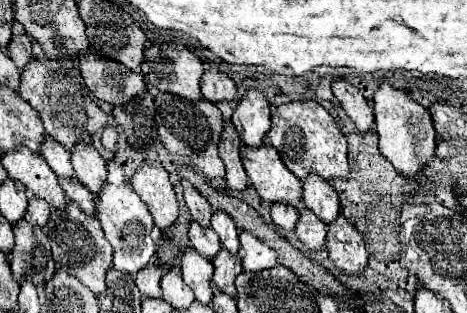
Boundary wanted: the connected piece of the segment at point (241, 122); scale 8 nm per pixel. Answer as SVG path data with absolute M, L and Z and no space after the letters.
M248 90L232 114L232 124L244 144L260 146L270 126L268 98L260 90Z

